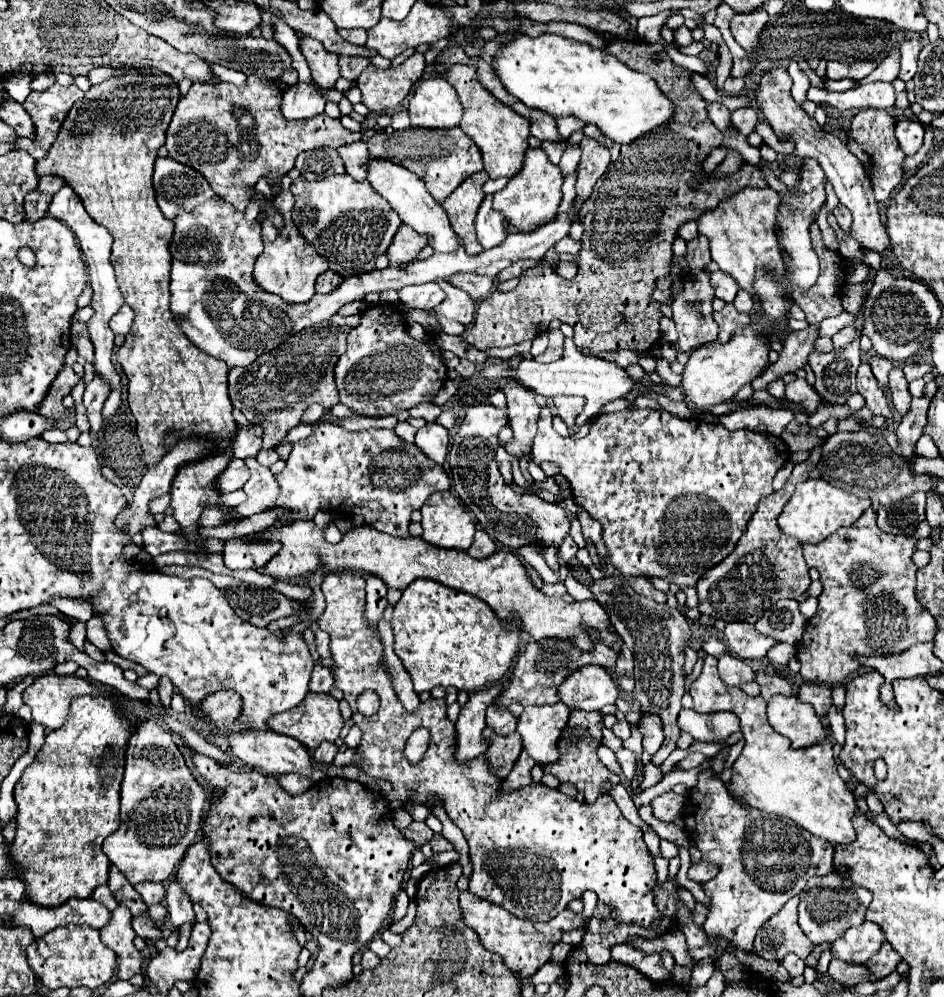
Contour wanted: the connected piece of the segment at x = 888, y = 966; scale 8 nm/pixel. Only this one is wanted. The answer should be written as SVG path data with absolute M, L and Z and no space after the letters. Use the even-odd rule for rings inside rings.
M883 943L881 949L877 951L877 955L873 955L873 959L869 959L869 963L865 963L865 967L869 969L869 981L879 981L879 979L891 975L893 971L897 971L899 961L901 961L901 957L897 955L897 951L893 951L893 947L889 947L889 943Z

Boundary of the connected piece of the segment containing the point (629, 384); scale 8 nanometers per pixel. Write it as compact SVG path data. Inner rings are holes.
M572 337L565 338L563 349L563 357L555 363L543 365L543 363L535 363L533 359L521 361L517 367L509 367L509 363L489 363L481 369L481 377L485 381L515 379L523 387L535 391L537 395L545 395L545 397L553 397L553 395L581 395L581 397L585 397L586 410L583 410L582 414L577 417L575 421L577 427L596 418L600 414L601 407L607 405L609 401L625 399L635 389L635 379L631 379L625 373L625 369L621 369L617 363L609 363L599 357L583 355L581 351L577 351L577 345L573 343Z

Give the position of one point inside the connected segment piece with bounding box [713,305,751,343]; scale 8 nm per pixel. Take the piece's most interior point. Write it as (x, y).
(729, 319)

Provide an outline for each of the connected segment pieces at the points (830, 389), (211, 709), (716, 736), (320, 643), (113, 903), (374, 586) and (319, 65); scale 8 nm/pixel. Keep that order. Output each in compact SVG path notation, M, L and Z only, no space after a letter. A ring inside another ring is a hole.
M859 339L831 353L813 351L809 355L809 365L817 377L815 381L817 393L829 403L837 405L847 403L849 395L857 391L855 373L857 367L861 365Z
M221 689L209 695L201 707L209 713L211 723L217 729L227 729L231 723L237 721L237 715L241 715L241 697L235 691Z
M681 709L679 713L679 727L681 731L691 733L699 741L723 741L731 733L739 731L739 719L733 713L713 713L703 715L695 709Z
M316 630L315 634L315 643L317 645L317 651L319 656L322 659L330 658L331 652L329 649L329 635L322 630Z
M103 885L103 887L99 887L99 889L95 889L95 893L91 895L93 899L97 899L97 901L101 901L107 909L115 909L119 903L117 903L117 899L113 897L113 893L109 891L109 887L107 885Z
M369 573L365 579L367 579L367 619L375 627L381 621L383 611L387 607L387 585L381 577L373 573Z
M305 35L305 39L301 41L301 53L309 63L311 77L317 81L317 85L325 89L335 89L335 83L341 77L337 55L325 51L325 47L321 47L321 43L317 39L311 39L309 35Z

